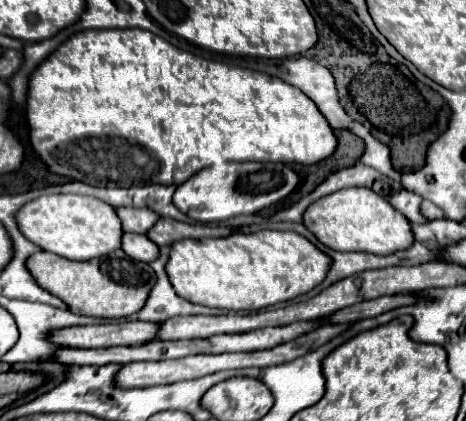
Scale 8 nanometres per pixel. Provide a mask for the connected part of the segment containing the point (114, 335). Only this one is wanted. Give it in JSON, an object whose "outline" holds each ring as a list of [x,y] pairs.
{"outline":[[[122,322],[98,326],[70,326],[56,330],[52,342],[66,348],[108,348],[140,346],[158,340],[158,322]]]}

